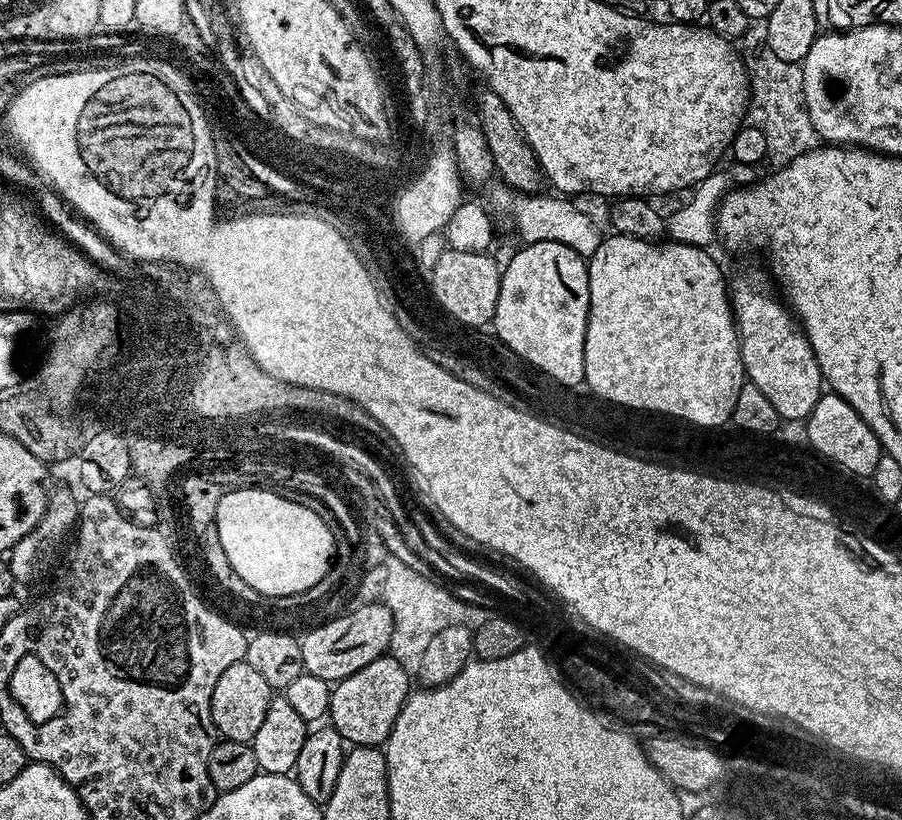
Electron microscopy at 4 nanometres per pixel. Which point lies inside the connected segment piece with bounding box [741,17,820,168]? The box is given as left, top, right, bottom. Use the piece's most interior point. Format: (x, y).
(777, 107)

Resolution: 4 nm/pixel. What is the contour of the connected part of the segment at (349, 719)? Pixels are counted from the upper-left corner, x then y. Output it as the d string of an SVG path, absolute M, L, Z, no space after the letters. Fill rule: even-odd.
M390 654L374 658L370 666L362 666L344 680L335 681L328 707L331 727L349 745L375 748L387 741L390 730L402 710L410 691L410 674Z

